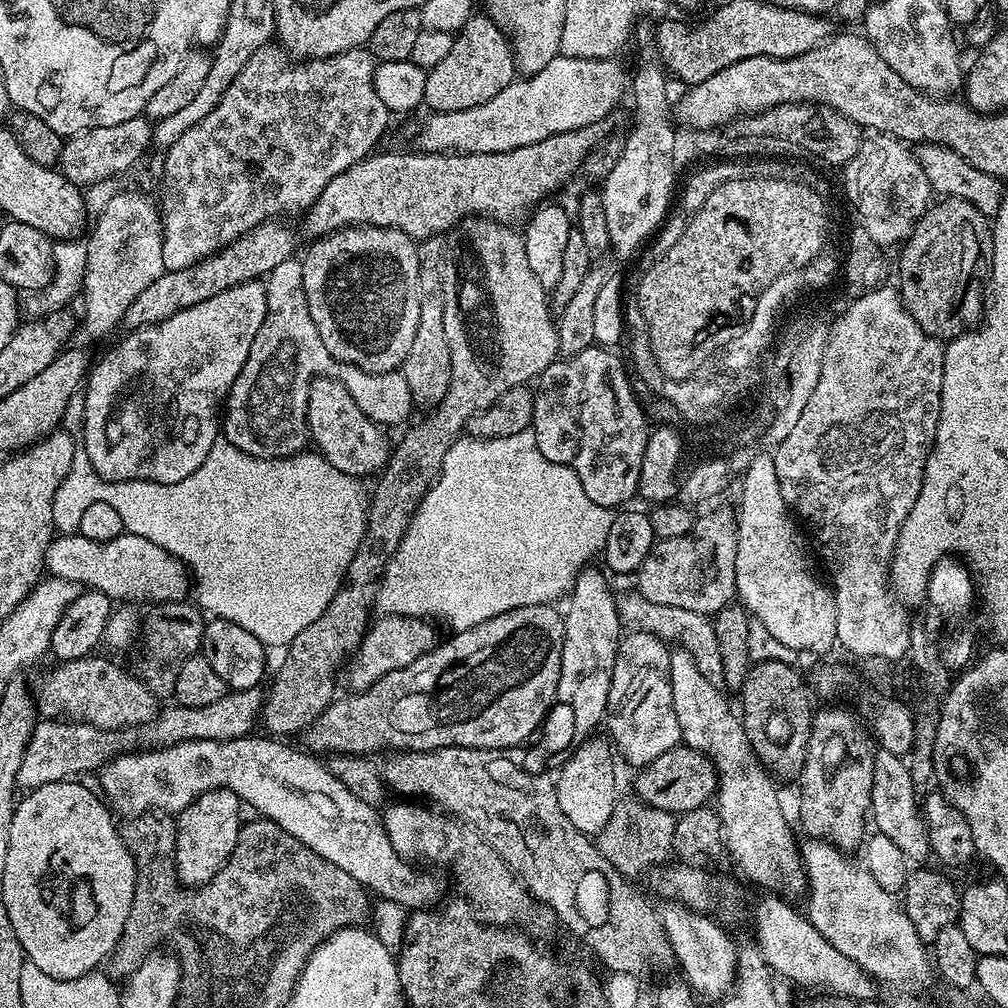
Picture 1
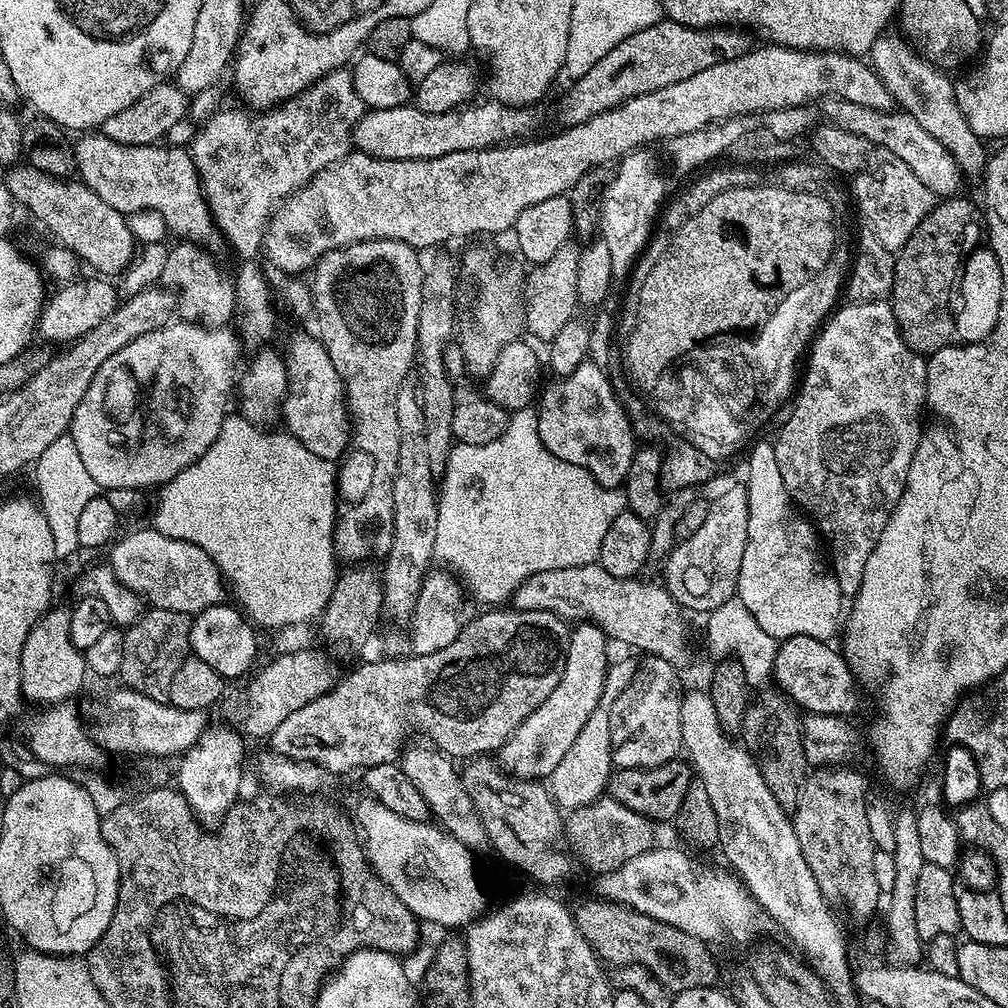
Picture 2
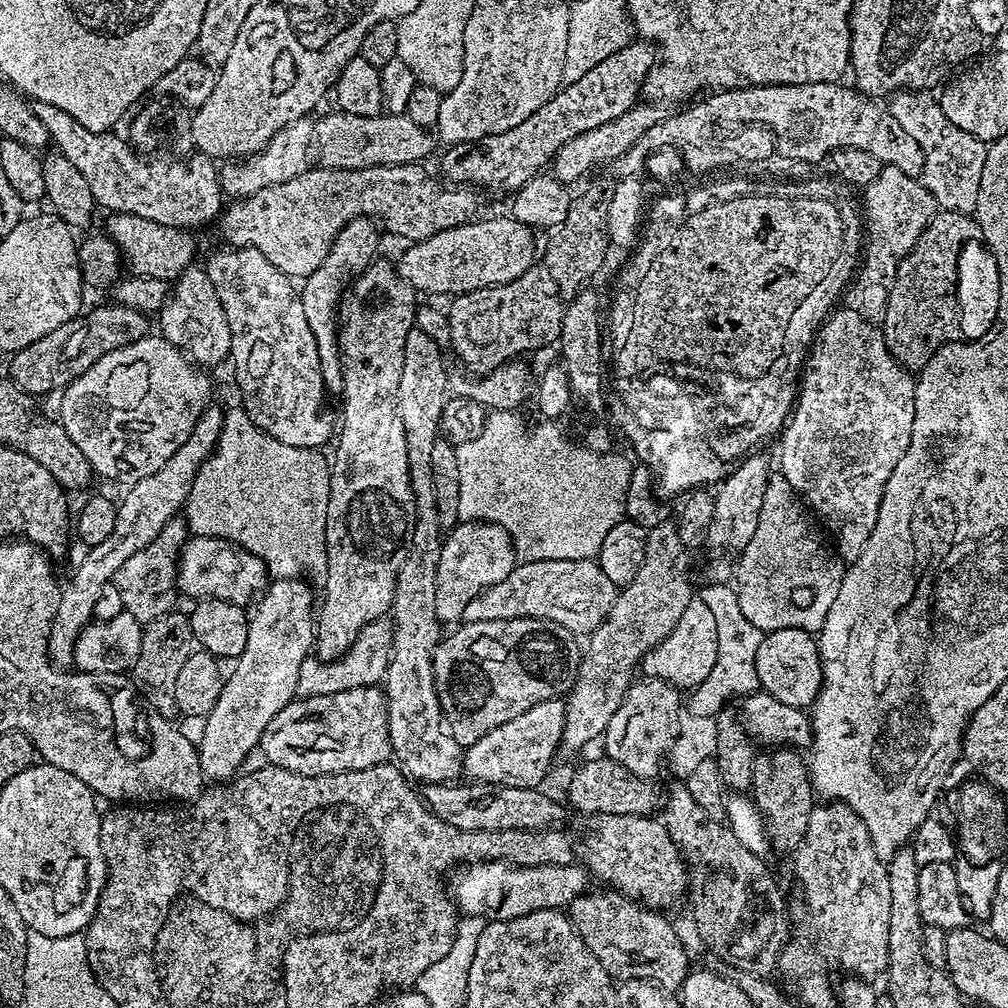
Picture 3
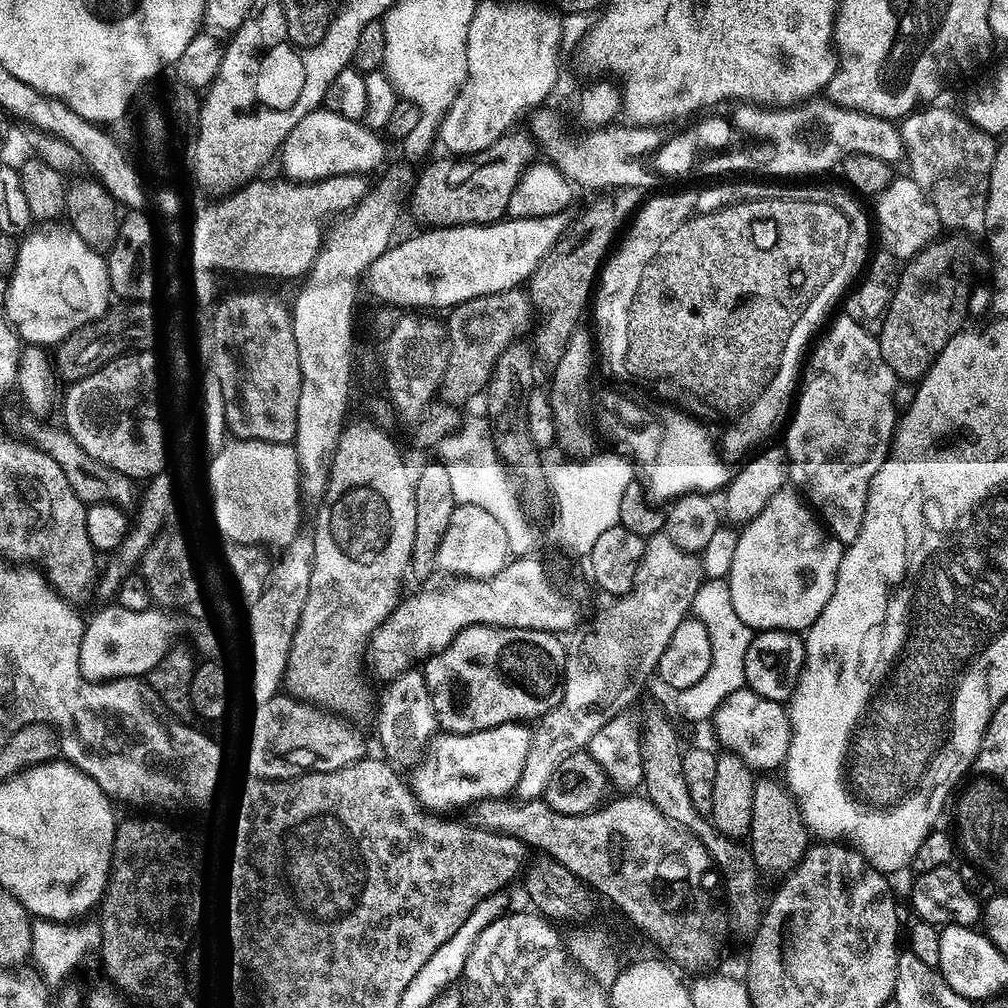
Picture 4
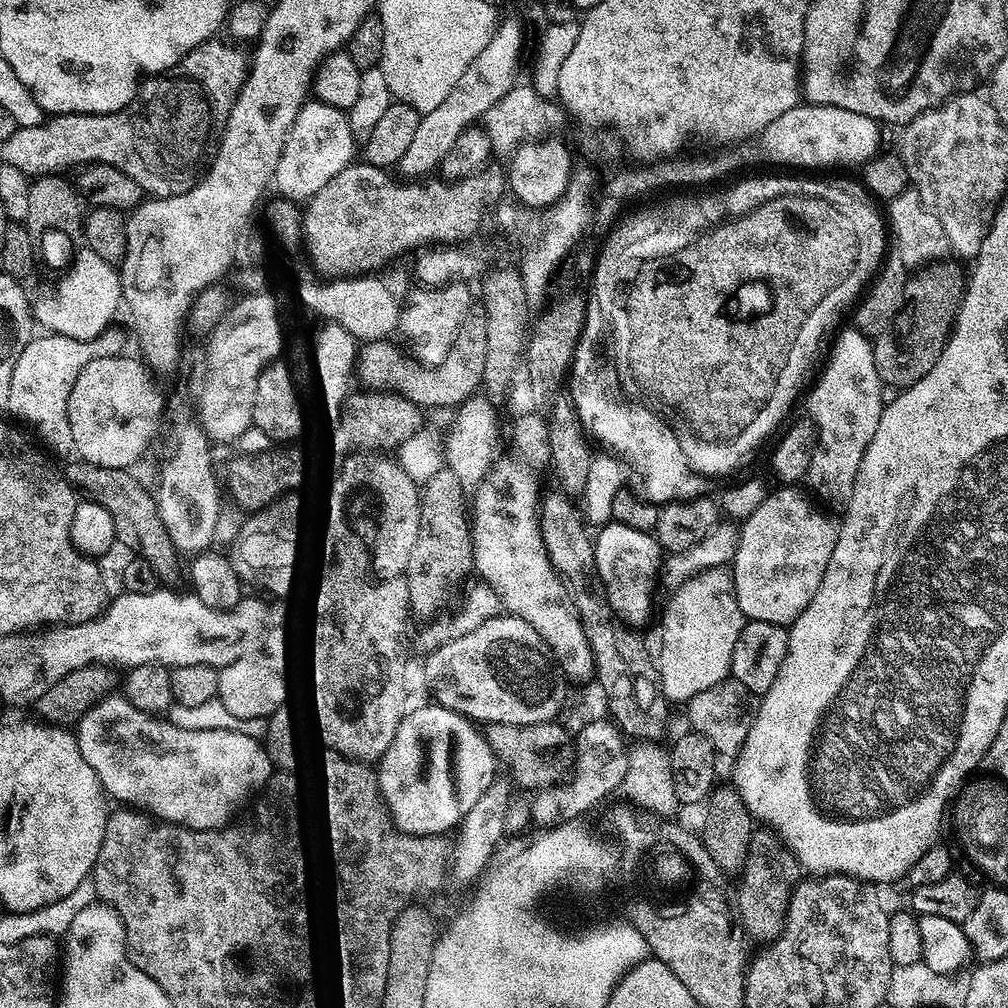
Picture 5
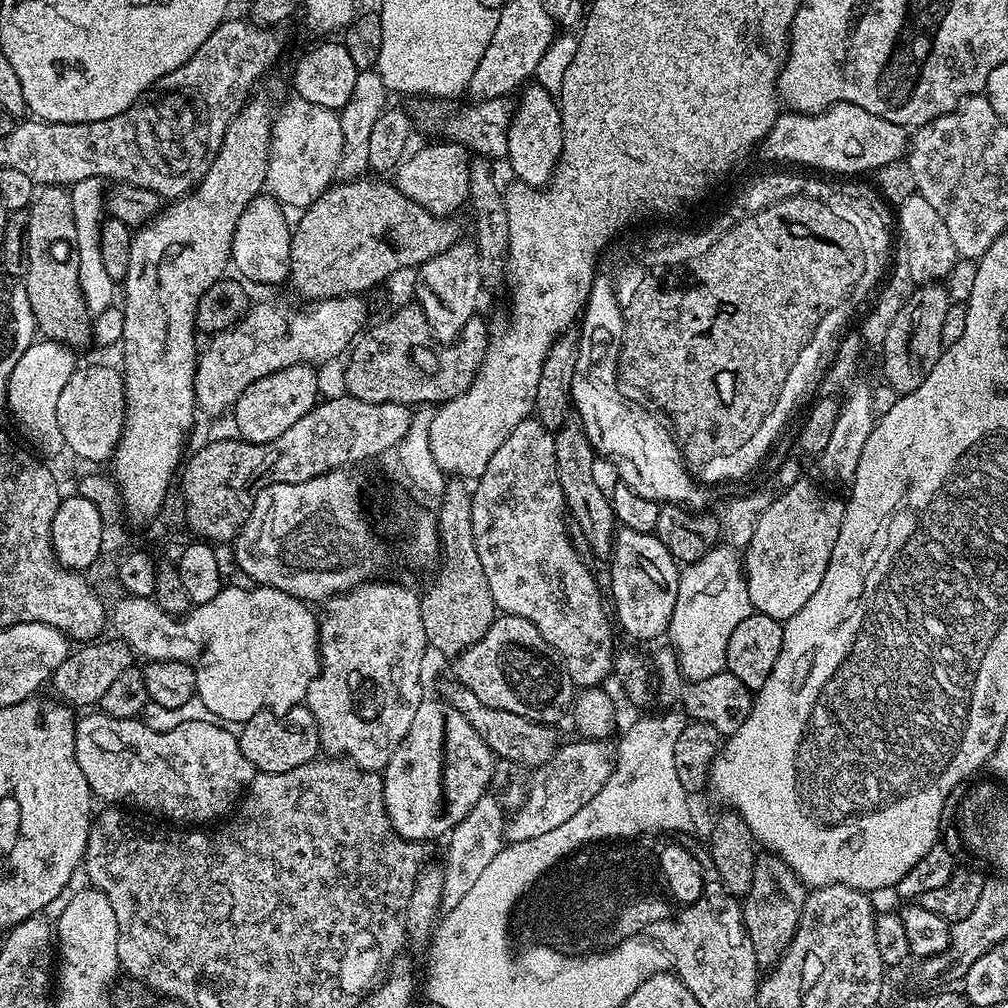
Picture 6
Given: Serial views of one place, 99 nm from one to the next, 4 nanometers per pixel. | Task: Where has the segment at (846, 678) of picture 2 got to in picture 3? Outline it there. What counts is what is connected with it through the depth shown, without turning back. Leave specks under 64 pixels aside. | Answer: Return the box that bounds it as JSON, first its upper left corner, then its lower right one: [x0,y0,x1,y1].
[754,628,824,709]

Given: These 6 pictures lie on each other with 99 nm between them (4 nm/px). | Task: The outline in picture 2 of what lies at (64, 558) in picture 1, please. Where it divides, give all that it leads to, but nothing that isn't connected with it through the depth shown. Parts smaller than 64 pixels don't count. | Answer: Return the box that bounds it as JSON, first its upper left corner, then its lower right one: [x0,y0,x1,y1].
[109,526,226,616]

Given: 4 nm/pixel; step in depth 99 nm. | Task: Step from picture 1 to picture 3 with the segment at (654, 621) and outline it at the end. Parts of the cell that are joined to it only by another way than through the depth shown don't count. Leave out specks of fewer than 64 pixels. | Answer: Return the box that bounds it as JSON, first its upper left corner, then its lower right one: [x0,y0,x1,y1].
[466,560,617,634]

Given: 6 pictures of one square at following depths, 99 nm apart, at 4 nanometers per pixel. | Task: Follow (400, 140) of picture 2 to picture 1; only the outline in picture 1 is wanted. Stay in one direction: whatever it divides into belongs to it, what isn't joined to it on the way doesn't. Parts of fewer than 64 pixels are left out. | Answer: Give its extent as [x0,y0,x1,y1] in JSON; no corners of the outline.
[415,55,626,152]

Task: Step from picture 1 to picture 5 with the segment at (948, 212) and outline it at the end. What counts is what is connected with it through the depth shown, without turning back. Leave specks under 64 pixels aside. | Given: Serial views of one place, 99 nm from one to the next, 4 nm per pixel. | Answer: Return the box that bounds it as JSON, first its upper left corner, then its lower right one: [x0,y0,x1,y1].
[872,258,966,390]

